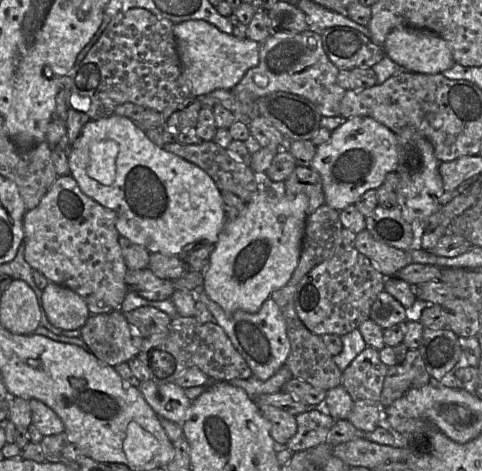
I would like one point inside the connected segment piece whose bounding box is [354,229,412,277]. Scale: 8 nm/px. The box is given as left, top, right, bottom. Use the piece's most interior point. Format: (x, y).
(388, 260)

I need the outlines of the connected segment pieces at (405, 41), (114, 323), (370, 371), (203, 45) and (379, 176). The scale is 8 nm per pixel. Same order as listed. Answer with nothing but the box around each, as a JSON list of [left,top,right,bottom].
[[383,27,455,74],[80,310,144,367],[341,347,388,403],[173,20,260,97],[310,116,398,211]]

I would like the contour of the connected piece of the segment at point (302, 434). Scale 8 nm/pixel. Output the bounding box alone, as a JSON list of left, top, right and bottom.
[285,408,334,451]

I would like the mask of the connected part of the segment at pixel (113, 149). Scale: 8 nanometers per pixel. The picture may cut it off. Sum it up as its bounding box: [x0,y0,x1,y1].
[68,115,227,256]

